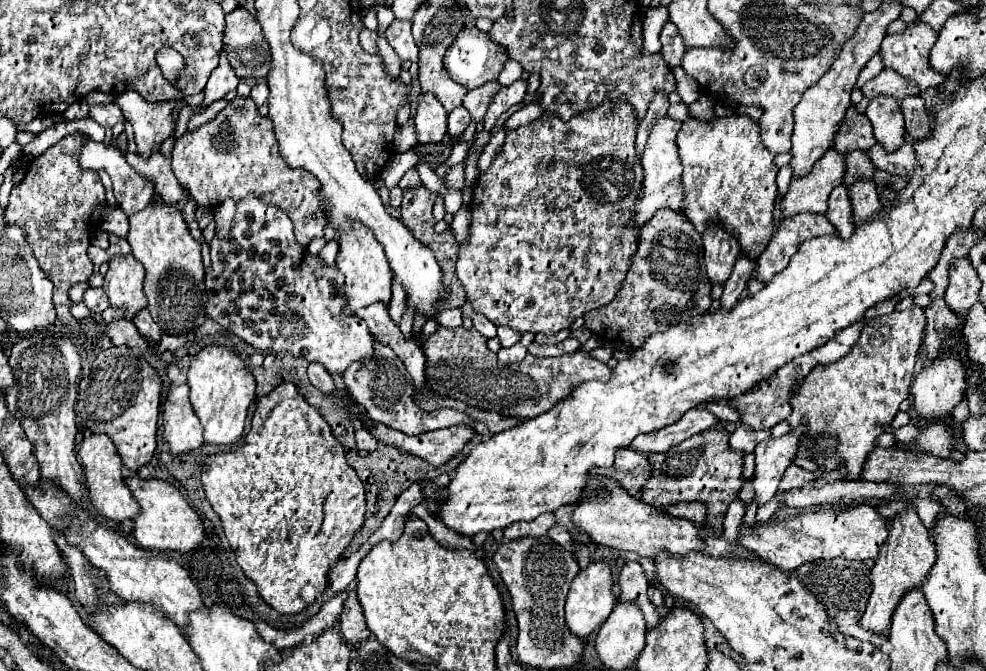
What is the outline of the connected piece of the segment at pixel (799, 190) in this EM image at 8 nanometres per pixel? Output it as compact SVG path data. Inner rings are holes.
M829 149L825 153L825 157L815 163L815 167L811 169L809 175L805 175L801 179L791 179L789 191L781 199L781 217L793 217L797 213L825 213L827 211L827 197L833 191L833 187L843 183L843 173L845 173L843 153Z

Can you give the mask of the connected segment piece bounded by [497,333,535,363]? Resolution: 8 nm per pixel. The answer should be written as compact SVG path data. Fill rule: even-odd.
M523 333L521 335L521 339L513 345L513 347L509 347L509 349L501 349L497 355L499 355L499 361L501 363L519 363L525 355L527 355L527 347L529 347L529 343L533 341L533 333Z

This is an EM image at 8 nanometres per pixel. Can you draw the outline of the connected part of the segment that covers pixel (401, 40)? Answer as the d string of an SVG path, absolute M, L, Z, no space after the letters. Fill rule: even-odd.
M395 19L387 31L385 31L387 43L395 49L395 53L401 57L401 61L411 61L409 72L412 79L418 76L418 47L413 43L411 35L411 23L409 21L399 21Z

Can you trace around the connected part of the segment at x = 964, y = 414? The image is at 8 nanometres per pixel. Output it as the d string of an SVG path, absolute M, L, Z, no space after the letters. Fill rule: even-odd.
M965 395L963 400L955 406L952 416L956 424L962 424L962 421L964 421L968 417L968 415L969 415L969 409L967 398Z

